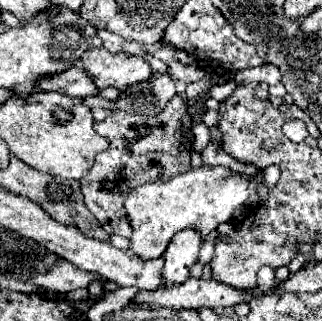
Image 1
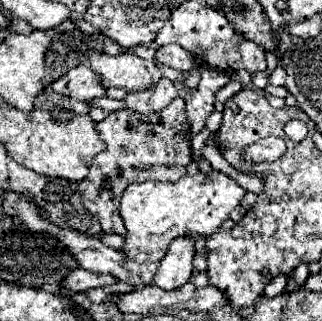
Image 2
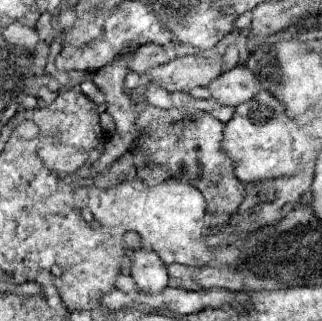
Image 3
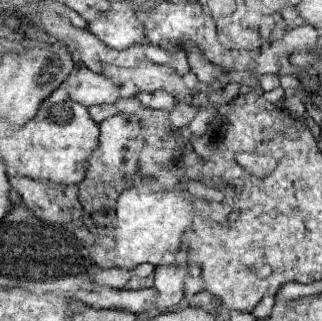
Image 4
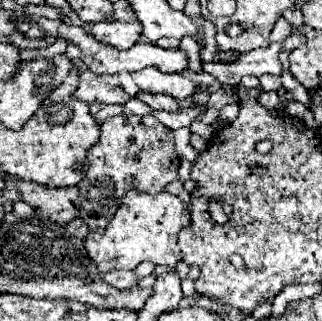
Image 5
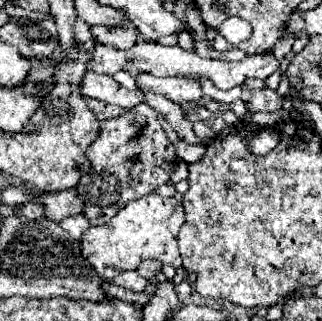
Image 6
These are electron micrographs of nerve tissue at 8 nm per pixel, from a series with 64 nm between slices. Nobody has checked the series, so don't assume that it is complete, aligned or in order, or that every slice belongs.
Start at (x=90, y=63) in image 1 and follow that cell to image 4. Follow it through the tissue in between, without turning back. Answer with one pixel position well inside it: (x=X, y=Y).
(x=146, y=78)

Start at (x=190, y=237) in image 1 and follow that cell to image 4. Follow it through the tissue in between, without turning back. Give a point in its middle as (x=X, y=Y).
(x=169, y=279)

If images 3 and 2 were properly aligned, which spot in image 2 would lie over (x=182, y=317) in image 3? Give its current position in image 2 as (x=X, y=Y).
(x=139, y=317)

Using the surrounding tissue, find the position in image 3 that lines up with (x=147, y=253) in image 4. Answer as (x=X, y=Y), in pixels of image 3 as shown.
(x=174, y=253)

